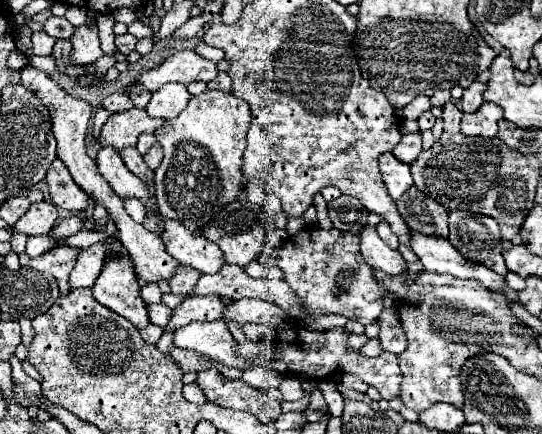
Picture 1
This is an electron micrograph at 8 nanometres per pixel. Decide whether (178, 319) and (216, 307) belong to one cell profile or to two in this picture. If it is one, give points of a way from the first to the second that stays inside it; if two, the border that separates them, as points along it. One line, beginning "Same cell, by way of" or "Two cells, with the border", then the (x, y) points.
Same cell, by way of (201, 310)

